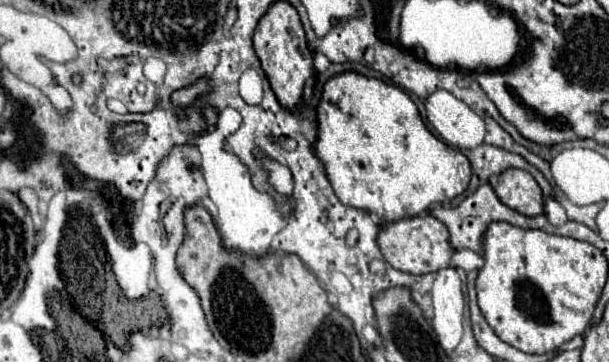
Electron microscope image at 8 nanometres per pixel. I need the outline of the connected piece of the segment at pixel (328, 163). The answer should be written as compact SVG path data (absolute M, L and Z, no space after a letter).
M357 71L333 75L325 85L317 105L317 139L313 153L323 163L337 199L343 205L363 211L375 211L385 221L415 217L427 213L435 203L449 203L463 193L471 179L469 159L459 151L439 141L419 119L417 105L397 85L375 77L365 77Z

